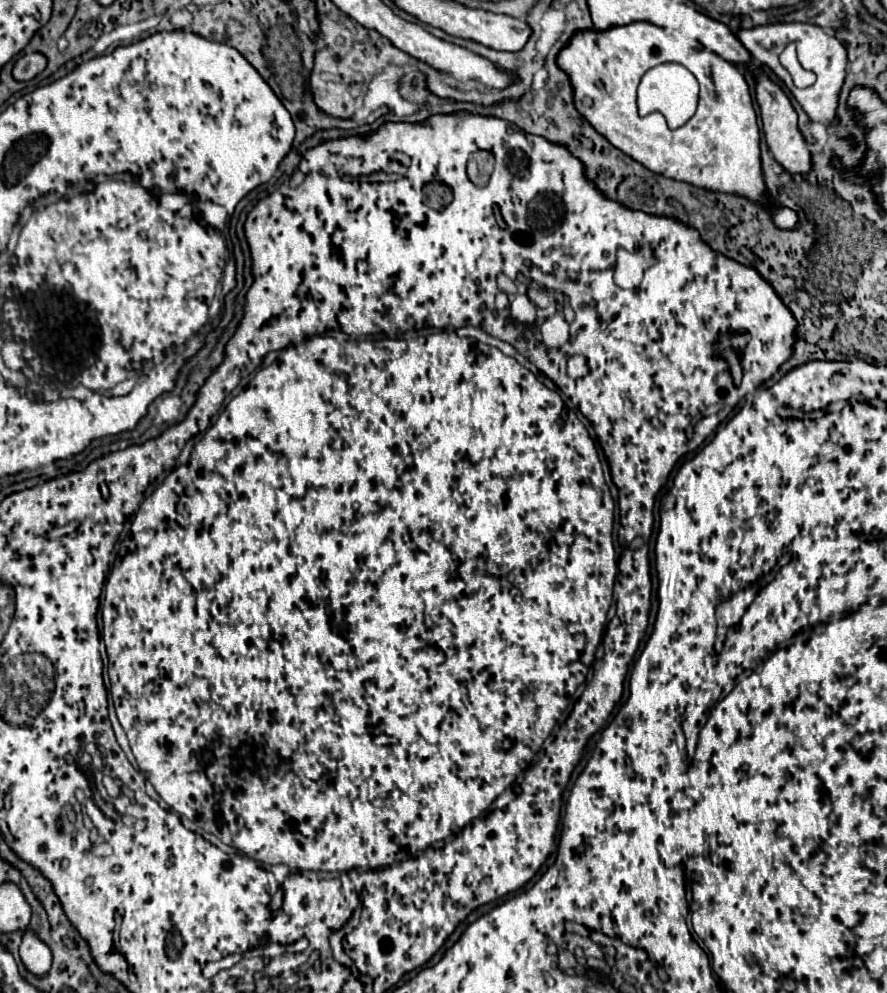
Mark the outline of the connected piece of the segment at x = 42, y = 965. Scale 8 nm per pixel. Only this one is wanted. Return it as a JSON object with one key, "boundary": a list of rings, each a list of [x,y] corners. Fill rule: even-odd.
{"boundary":[[[25,931],[23,933],[23,943],[19,947],[19,955],[25,963],[25,967],[35,973],[35,975],[47,975],[47,971],[51,969],[51,949],[47,943],[43,943],[39,939],[37,933]]]}

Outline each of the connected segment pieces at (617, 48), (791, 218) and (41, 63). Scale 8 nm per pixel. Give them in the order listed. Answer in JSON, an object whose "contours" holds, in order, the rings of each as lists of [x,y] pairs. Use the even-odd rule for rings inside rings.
{"contours":[[[[629,23],[603,33],[581,31],[571,39],[571,45],[559,53],[557,63],[571,79],[577,111],[607,137],[613,147],[643,167],[709,191],[735,193],[759,203],[767,201],[761,177],[757,113],[751,89],[737,65],[707,51],[679,31],[667,31],[651,23]],[[667,61],[685,65],[701,85],[697,113],[687,125],[675,131],[667,127],[665,117],[659,113],[639,117],[635,103],[635,89],[641,77],[651,67]]],[[[777,209],[773,211],[773,221],[781,229],[793,229],[793,225],[797,223],[797,213],[791,209]]],[[[29,53],[23,55],[13,67],[13,77],[17,81],[31,81],[35,75],[39,75],[47,65],[47,57],[43,53]]]]}

